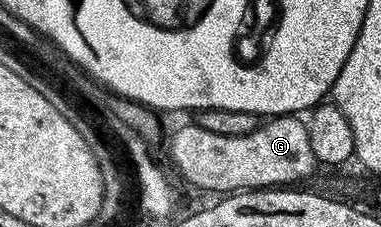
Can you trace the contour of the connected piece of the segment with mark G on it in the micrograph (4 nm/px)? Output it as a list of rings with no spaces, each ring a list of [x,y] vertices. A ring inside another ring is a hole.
[[[295,114],[272,117],[251,134],[240,137],[210,134],[189,122],[170,138],[169,160],[187,183],[205,192],[217,192],[213,194],[289,186],[304,181],[304,176],[319,168],[309,143],[307,122]]]

